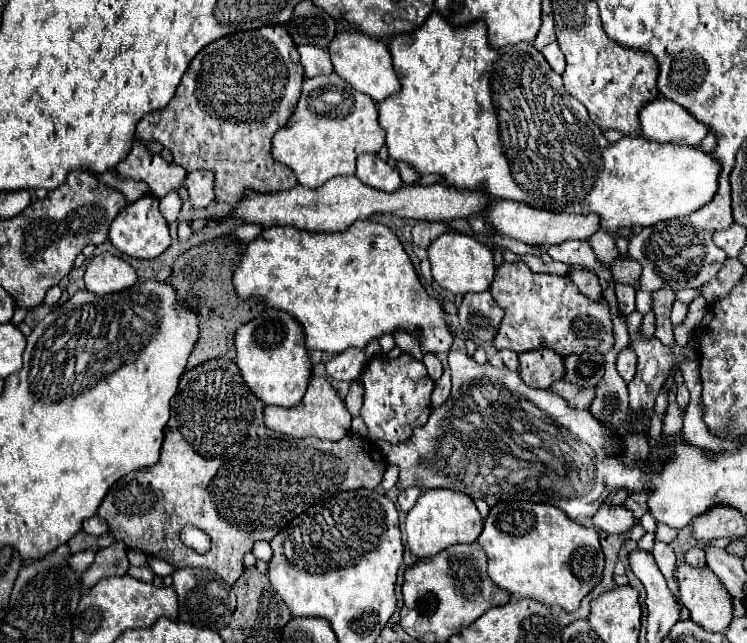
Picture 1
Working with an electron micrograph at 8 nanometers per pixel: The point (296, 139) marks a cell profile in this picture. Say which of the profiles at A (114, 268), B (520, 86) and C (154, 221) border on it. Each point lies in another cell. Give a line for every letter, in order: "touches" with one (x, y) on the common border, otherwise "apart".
A: apart
B: touches (380, 124)
C: apart

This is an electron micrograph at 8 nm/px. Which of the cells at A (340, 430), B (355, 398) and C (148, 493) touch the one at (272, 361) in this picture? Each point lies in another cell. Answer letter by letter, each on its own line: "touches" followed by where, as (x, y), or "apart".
A: touches (297, 403)
B: apart
C: touches (247, 385)

